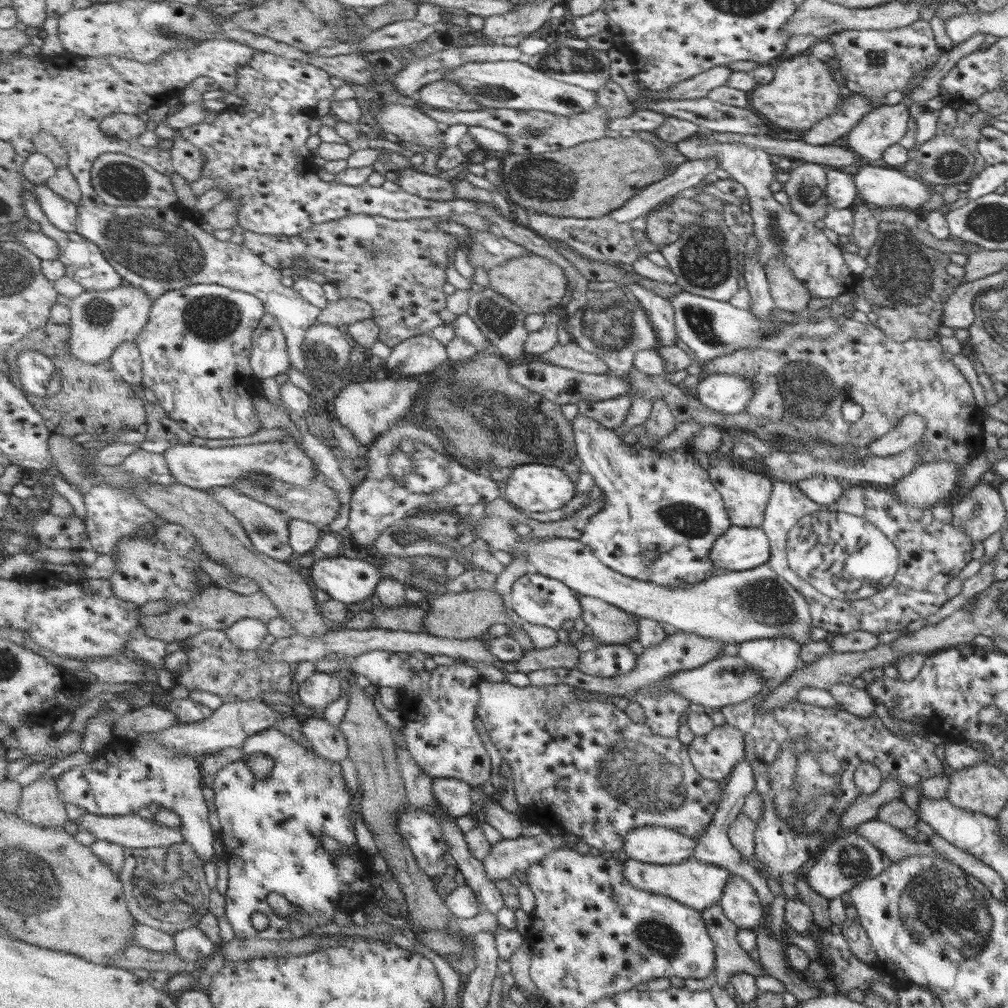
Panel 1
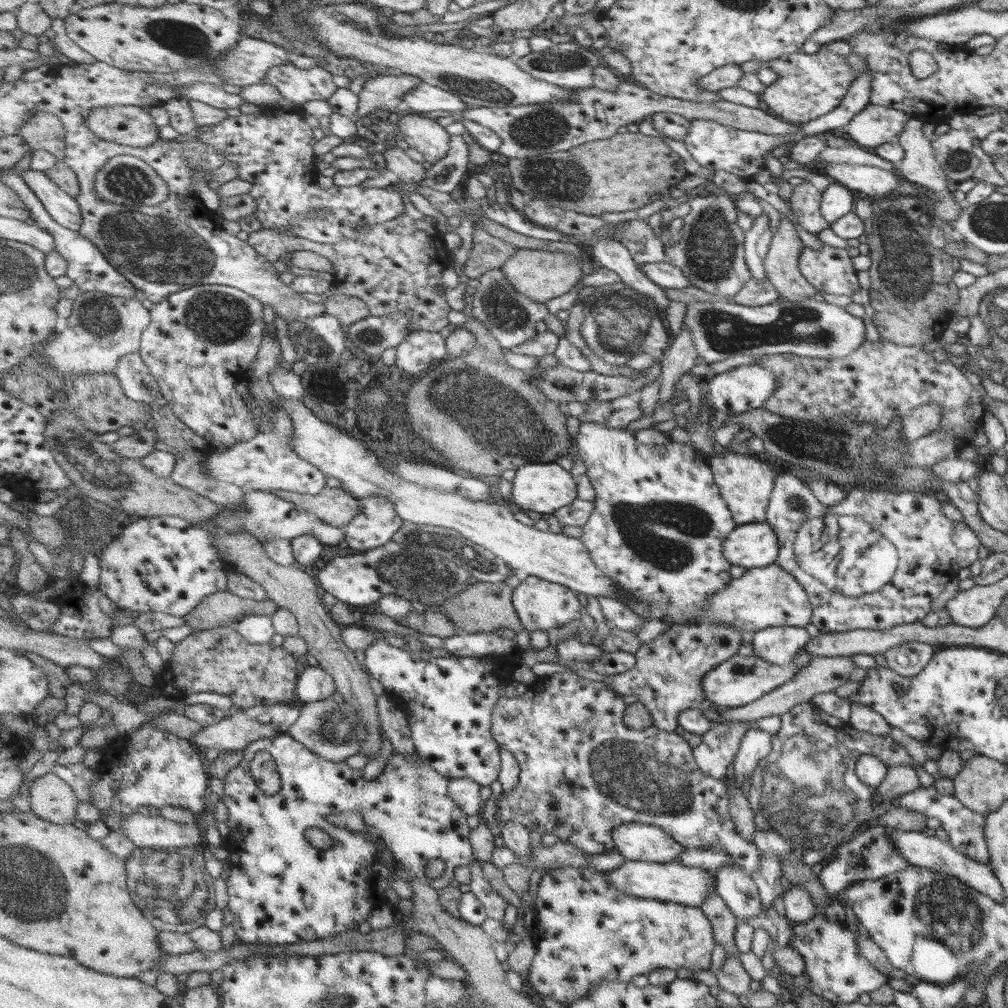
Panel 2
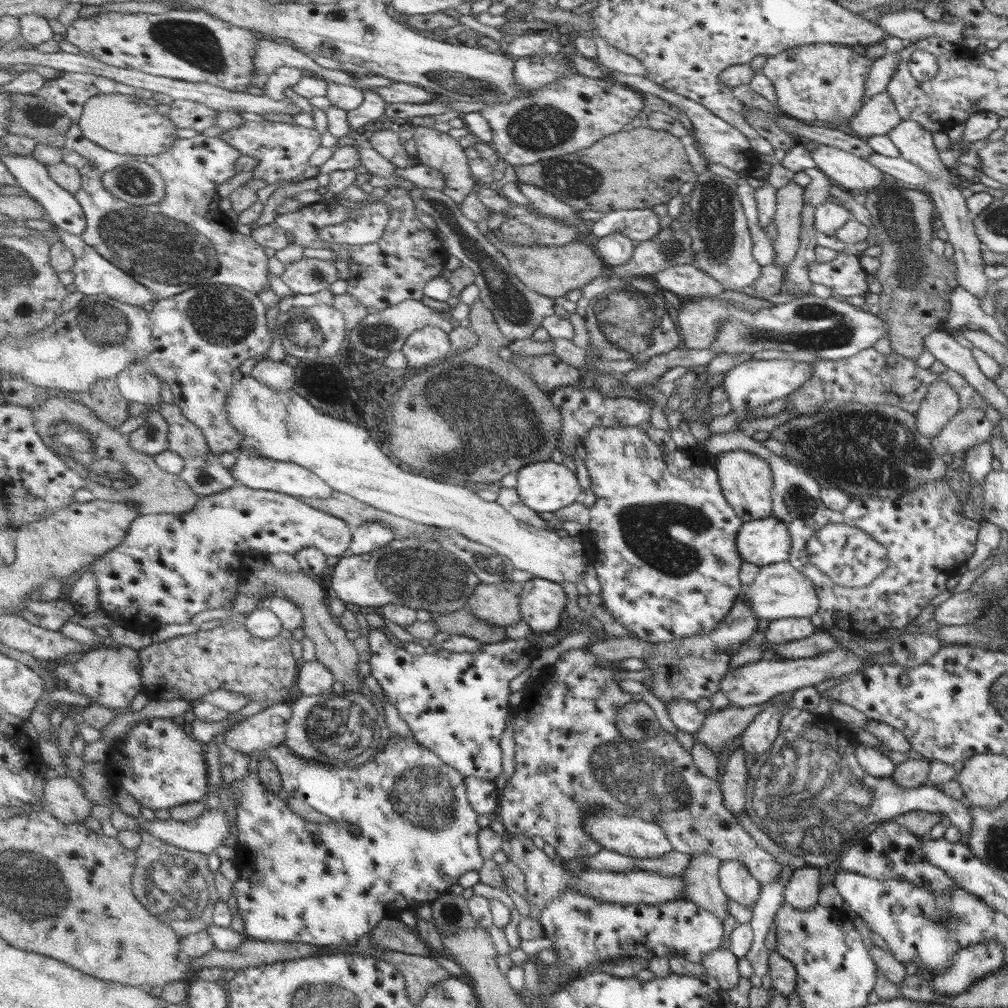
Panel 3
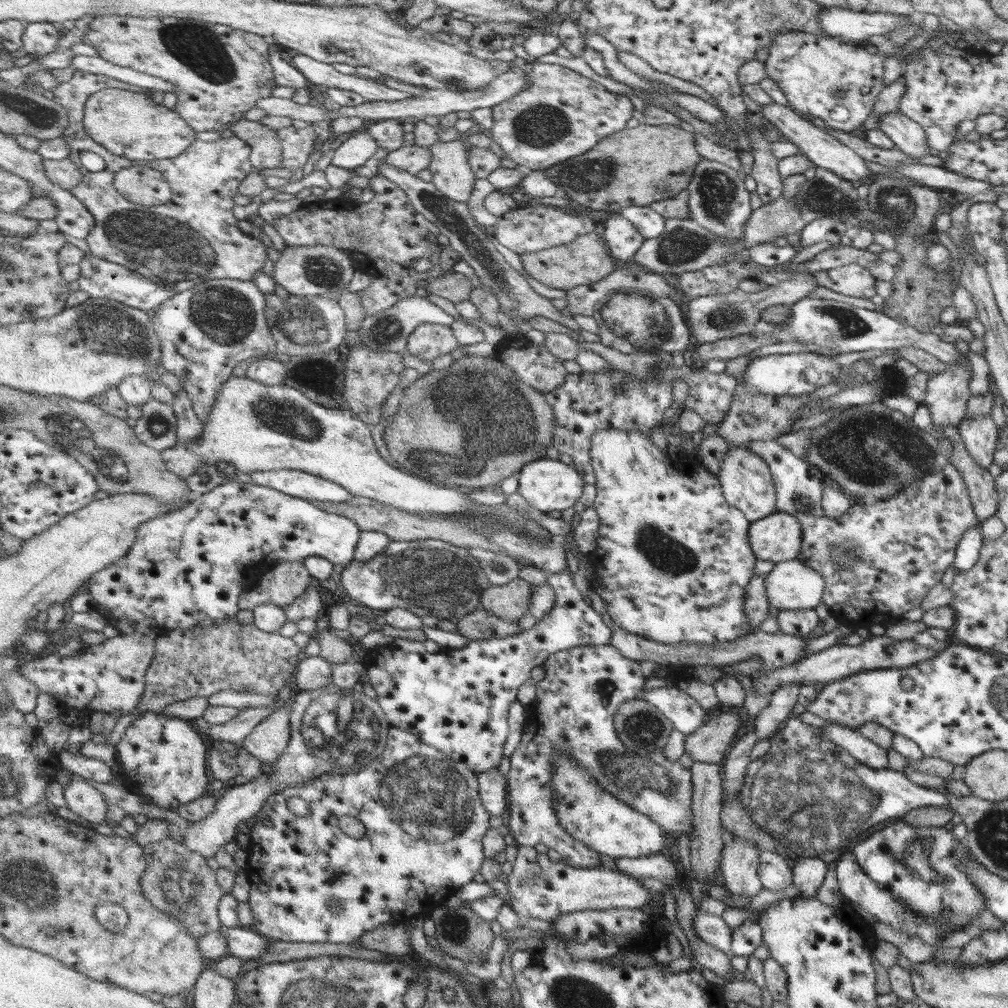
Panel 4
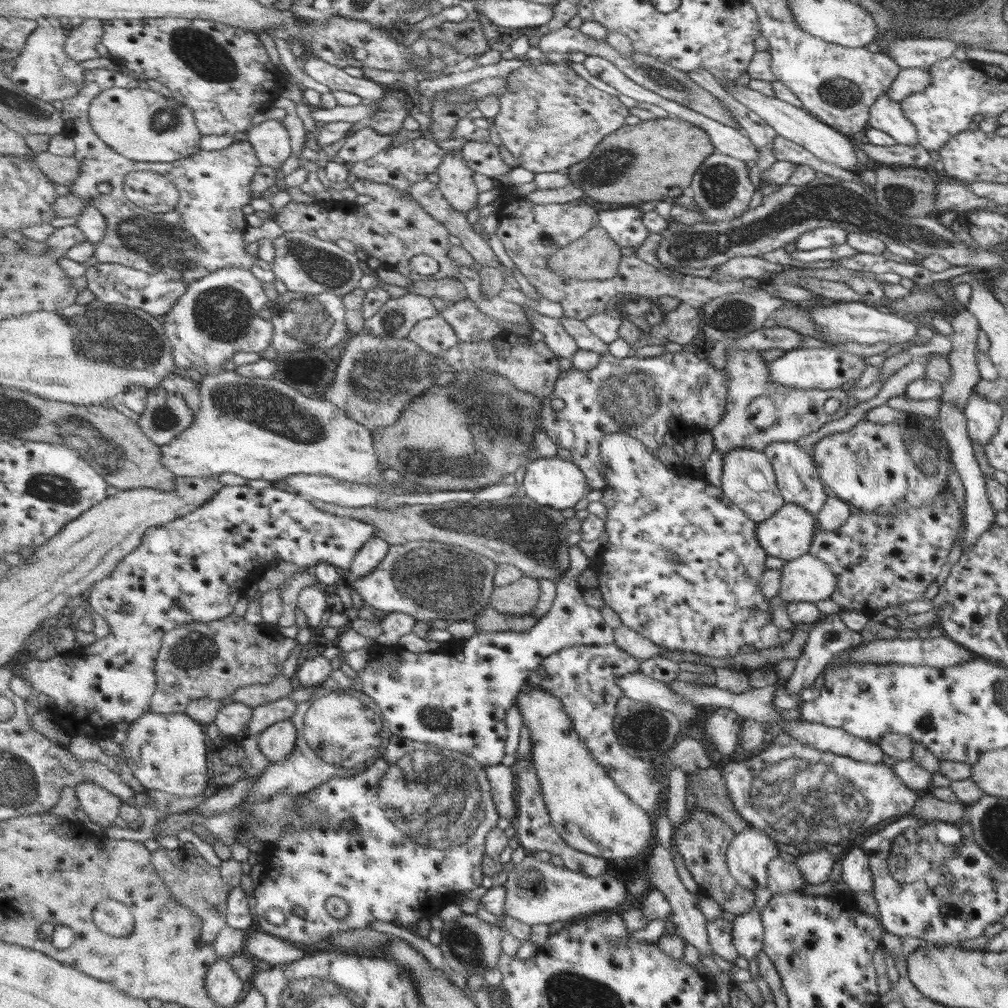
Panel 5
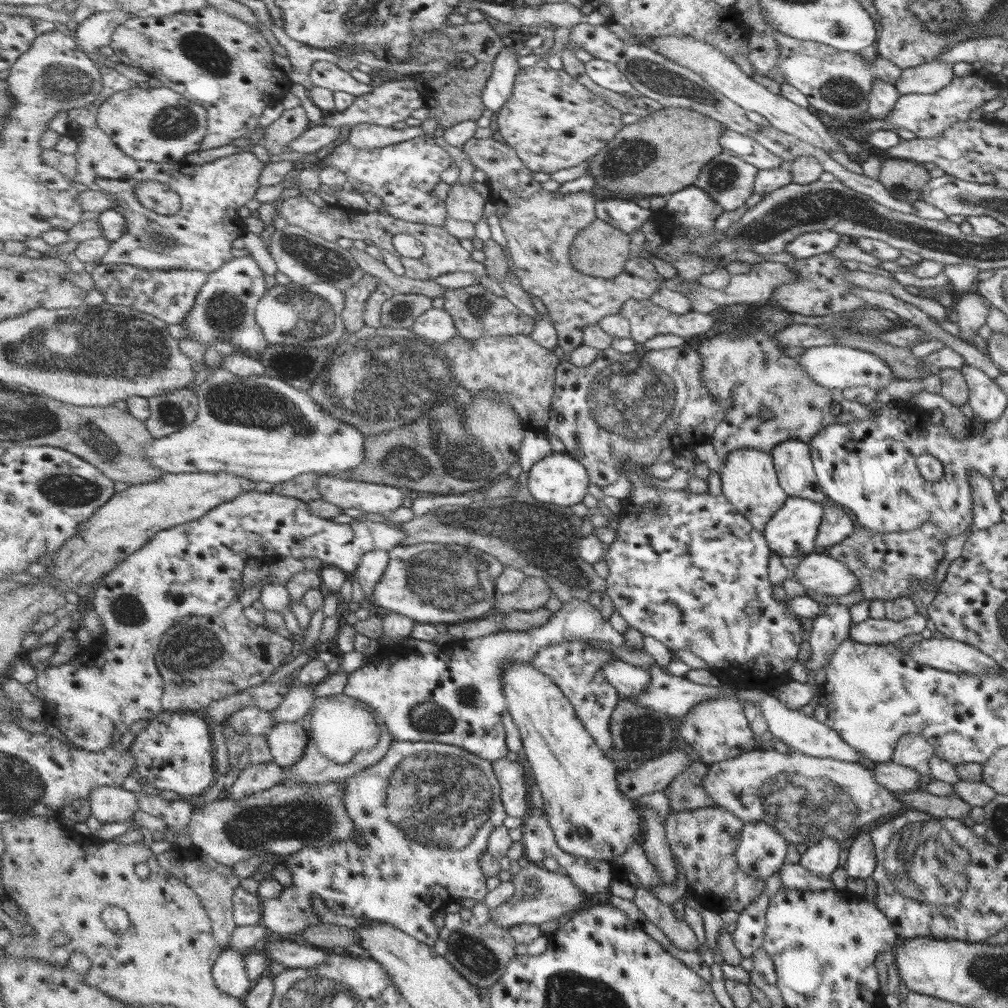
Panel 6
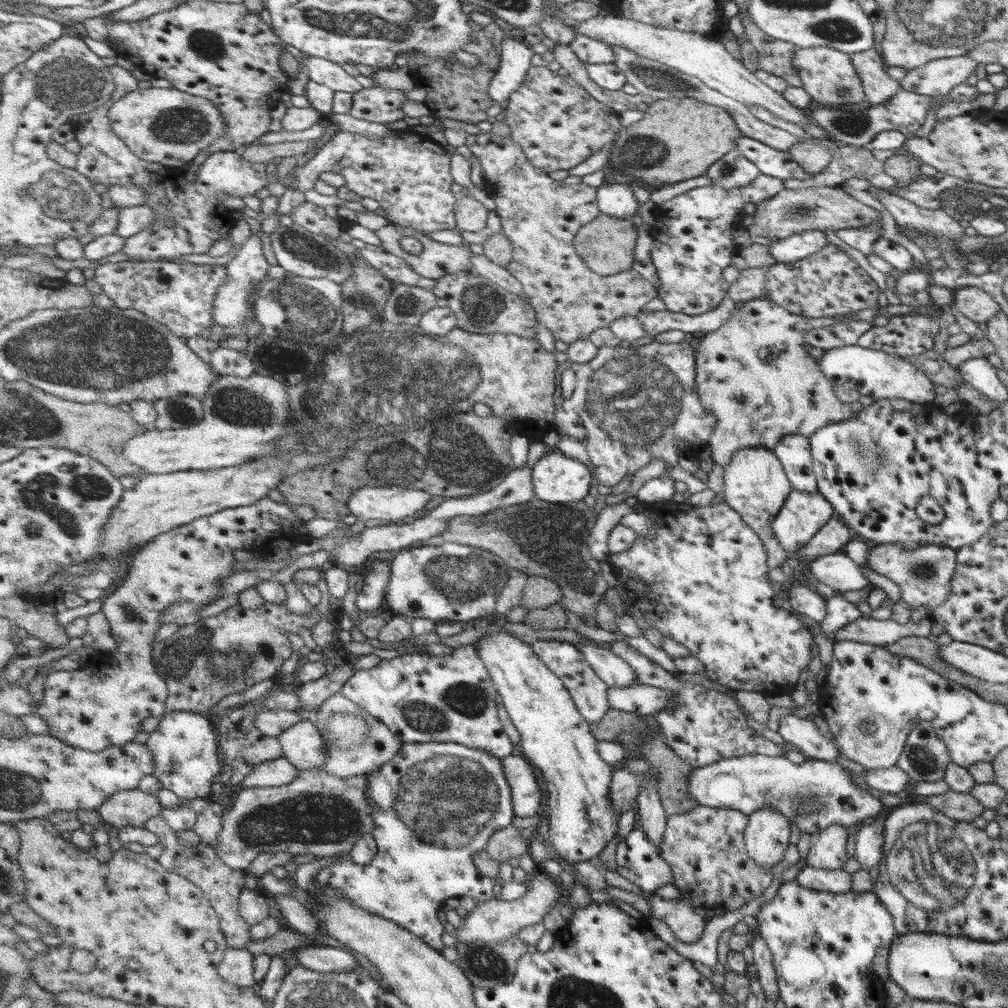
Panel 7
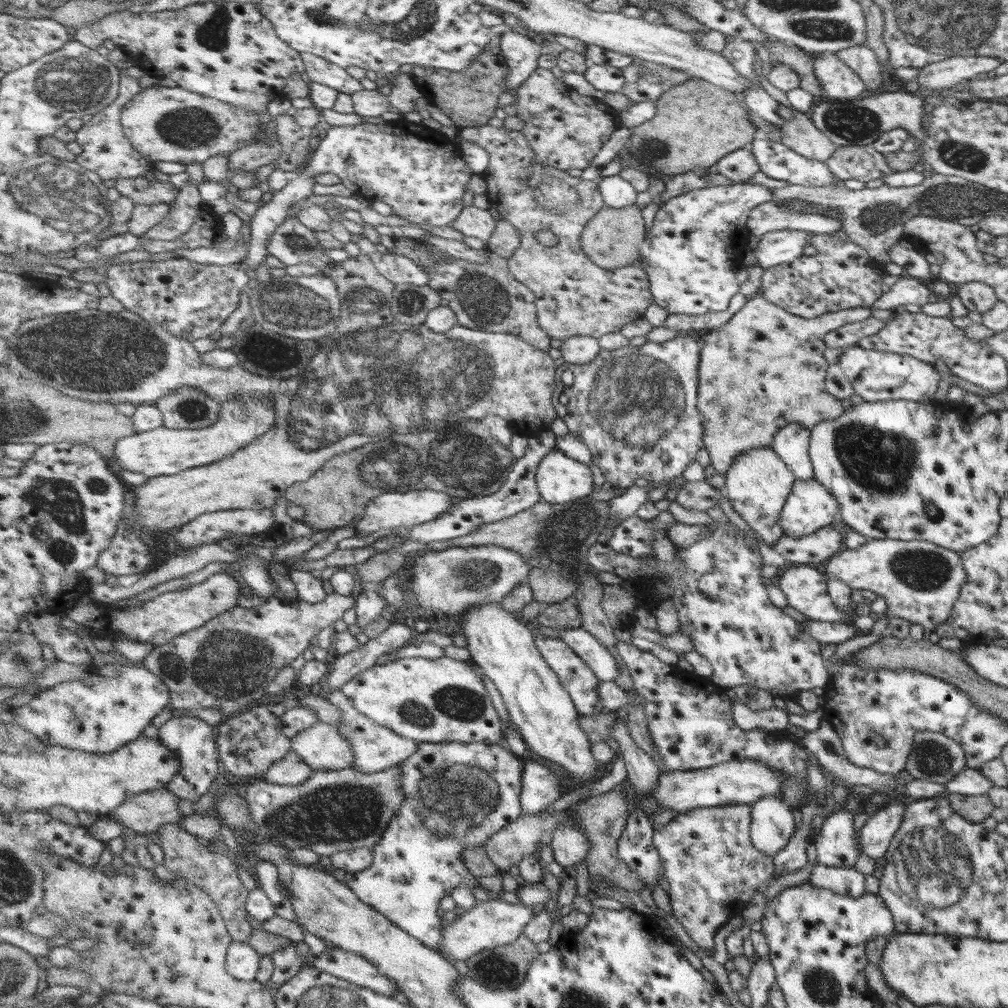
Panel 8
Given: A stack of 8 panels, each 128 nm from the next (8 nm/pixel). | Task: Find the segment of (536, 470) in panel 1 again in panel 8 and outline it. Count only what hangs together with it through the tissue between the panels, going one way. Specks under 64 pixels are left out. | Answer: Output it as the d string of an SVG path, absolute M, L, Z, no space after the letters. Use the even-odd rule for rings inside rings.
M561 450L551 451L539 464L536 482L543 501L568 503L593 492L593 474L589 466L566 456Z

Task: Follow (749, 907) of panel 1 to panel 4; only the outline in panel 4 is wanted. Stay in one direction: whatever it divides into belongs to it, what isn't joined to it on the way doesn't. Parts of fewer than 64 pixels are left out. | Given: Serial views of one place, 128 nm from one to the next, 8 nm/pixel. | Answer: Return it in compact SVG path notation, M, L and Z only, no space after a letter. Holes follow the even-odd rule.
M747 840L726 842L720 852L721 878L730 894L755 896L762 886L757 876L757 846Z

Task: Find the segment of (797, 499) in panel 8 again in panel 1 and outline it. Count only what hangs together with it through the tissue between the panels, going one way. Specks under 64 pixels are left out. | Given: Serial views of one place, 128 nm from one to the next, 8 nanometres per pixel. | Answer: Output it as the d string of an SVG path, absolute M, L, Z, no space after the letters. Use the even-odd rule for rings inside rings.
M731 525L715 539L707 560L713 568L728 571L747 571L761 567L769 558L769 542L761 527Z

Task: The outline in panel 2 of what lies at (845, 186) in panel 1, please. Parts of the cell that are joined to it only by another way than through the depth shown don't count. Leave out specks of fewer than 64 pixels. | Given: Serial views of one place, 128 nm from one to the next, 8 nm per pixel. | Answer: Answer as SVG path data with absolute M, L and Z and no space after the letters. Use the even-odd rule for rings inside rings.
M829 180L829 185L821 194L819 213L831 225L837 218L852 211L856 197L845 186Z

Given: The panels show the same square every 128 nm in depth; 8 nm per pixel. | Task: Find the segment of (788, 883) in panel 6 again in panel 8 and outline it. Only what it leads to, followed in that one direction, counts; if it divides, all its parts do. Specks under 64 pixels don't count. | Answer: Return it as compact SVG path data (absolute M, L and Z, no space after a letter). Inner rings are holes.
M817 864L811 867L807 883L841 896L857 898L865 893L864 876L852 868L835 868Z

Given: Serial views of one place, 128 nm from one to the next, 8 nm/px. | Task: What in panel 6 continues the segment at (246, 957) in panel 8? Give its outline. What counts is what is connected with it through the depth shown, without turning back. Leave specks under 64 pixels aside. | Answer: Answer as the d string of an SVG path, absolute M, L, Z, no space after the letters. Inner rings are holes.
M224 950L213 967L213 976L219 990L233 996L233 998L247 999L253 983L247 976L245 954L231 950Z

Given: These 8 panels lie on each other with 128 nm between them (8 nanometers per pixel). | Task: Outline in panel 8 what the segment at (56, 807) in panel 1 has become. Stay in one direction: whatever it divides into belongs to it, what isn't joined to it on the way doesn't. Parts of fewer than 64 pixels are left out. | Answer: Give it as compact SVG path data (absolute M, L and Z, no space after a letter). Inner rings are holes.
M167 789L143 792L127 798L110 818L137 834L157 833L165 824L181 824L183 814L177 808L177 799Z

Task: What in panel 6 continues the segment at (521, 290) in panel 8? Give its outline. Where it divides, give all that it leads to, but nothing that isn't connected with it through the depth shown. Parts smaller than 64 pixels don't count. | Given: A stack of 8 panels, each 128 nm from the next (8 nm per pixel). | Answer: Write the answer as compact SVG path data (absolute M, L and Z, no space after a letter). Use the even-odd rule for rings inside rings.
M480 283L458 289L447 288L444 293L444 310L453 318L458 334L467 340L477 340L485 336L531 336L535 330L535 320L522 314L505 297L492 294Z

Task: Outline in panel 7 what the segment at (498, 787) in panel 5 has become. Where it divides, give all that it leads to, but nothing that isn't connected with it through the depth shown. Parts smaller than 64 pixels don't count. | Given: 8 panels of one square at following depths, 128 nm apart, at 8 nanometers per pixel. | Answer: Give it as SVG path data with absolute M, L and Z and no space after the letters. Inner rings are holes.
M509 755L503 760L503 772L511 788L512 804L519 817L535 816L545 808L545 792L537 784L531 762L523 755Z

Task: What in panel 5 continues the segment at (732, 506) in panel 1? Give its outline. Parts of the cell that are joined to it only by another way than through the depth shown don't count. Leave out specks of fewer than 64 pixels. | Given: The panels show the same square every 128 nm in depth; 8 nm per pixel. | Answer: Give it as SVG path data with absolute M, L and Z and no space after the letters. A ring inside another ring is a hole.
M736 448L728 451L722 458L720 487L727 496L731 496L731 501L739 504L747 516L756 524L769 518L782 504L783 498L779 494L778 488L771 466L762 452L748 448Z

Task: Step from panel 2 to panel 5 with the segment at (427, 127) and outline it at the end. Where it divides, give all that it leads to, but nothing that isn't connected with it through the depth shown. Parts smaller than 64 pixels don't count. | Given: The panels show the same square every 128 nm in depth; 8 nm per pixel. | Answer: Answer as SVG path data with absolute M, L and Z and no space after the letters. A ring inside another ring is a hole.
M447 152L436 173L439 178L437 186L454 210L467 213L477 206L480 193L473 180L474 170L467 165L462 153Z

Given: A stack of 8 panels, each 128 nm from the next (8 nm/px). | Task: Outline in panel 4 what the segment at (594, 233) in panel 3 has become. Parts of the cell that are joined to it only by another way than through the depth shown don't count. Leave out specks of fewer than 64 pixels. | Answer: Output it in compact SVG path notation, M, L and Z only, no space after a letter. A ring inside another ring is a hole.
M649 206L621 208L613 216L625 218L635 228L635 231L646 240L661 236L666 230L666 218L655 212Z

